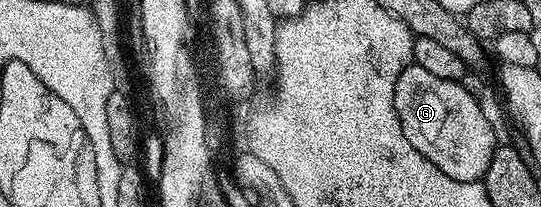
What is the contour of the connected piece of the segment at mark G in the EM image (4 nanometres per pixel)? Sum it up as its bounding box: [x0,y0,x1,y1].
[395,63,499,182]

